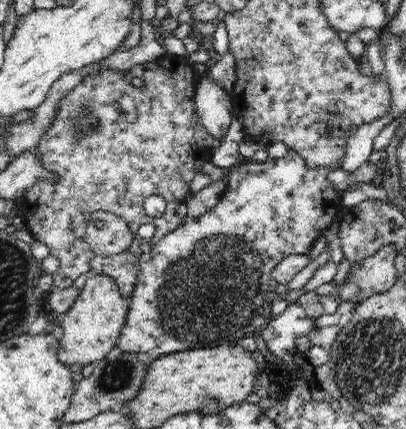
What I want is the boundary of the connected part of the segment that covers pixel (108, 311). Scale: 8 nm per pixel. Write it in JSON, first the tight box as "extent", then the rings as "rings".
{"extent":[57,274,129,368],"rings":[[[89,274],[74,304],[59,318],[64,330],[57,352],[61,363],[77,368],[104,360],[108,352],[118,344],[118,336],[126,323],[128,310],[129,306],[113,278],[107,274]]]}

